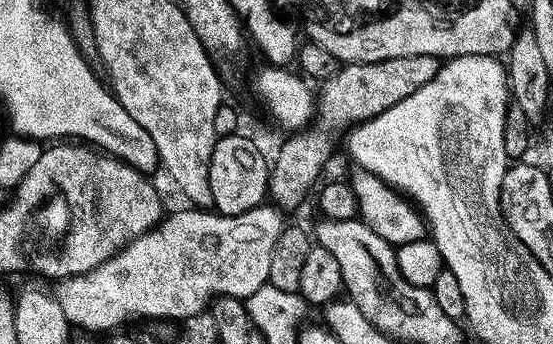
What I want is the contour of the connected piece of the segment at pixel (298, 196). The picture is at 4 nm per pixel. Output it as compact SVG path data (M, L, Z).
M412 55L411 58L399 58L399 59L388 59L387 62L379 62L379 63L363 63L362 65L348 65L346 64L344 67L338 68L338 71L332 78L326 80L324 84L320 87L321 89L321 97L319 93L319 100L315 105L315 127L310 127L304 131L298 132L296 135L290 136L293 137L289 142L286 143L285 146L282 147L281 150L277 153L277 162L274 160L271 165L271 172L269 174L269 194L268 196L271 198L272 204L276 206L276 208L284 211L286 214L293 213L297 208L300 207L301 204L304 203L305 200L309 197L309 192L316 190L318 188L319 182L322 180L321 172L325 169L325 164L328 163L329 160L333 157L333 133L337 133L340 129L348 127L356 127L359 125L365 124L365 122L370 121L371 119L375 119L379 114L386 113L387 111L391 111L391 107L395 107L399 103L403 103L403 99L411 99L411 95L415 95L415 91L423 91L423 87L427 87L427 83L431 83L431 79L435 79L435 75L439 75L439 71L441 70L441 66L443 61L439 58L433 58L431 55Z

